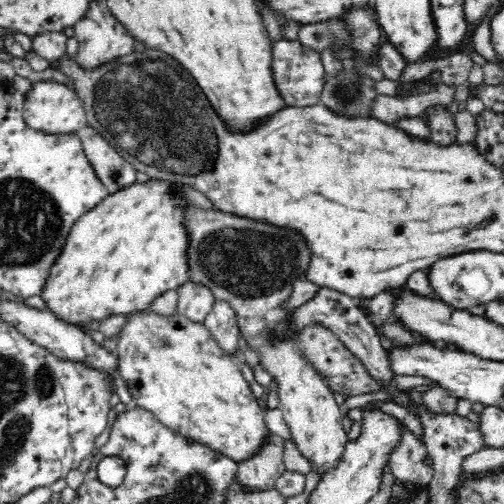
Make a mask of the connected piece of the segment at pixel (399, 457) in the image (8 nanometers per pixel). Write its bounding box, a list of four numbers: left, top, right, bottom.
[390,430,433,486]

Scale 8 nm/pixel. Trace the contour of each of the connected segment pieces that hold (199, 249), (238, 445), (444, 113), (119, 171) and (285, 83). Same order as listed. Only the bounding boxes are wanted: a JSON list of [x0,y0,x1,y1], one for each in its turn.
[[182,203,348,474],[116,308,270,462],[418,106,458,145],[78,126,137,195],[271,39,325,106]]

